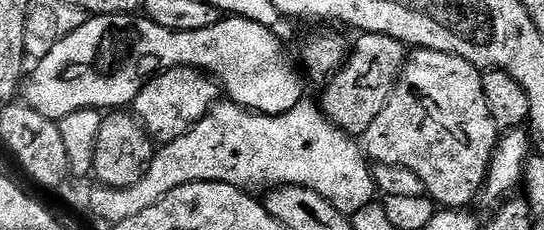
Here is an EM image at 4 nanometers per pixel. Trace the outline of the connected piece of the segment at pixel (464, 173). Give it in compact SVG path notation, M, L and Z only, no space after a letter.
M420 48L407 55L394 93L384 110L376 114L376 122L360 137L360 144L374 164L395 164L412 170L424 182L435 205L446 210L462 210L479 199L499 139L500 130L488 110L488 102L484 102L482 72L459 56Z

